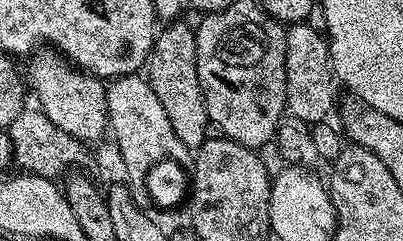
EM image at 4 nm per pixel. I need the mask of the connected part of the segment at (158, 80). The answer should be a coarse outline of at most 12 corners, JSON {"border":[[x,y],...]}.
{"border":[[179,18],[144,65],[184,146],[212,125],[196,70],[195,29]]}

